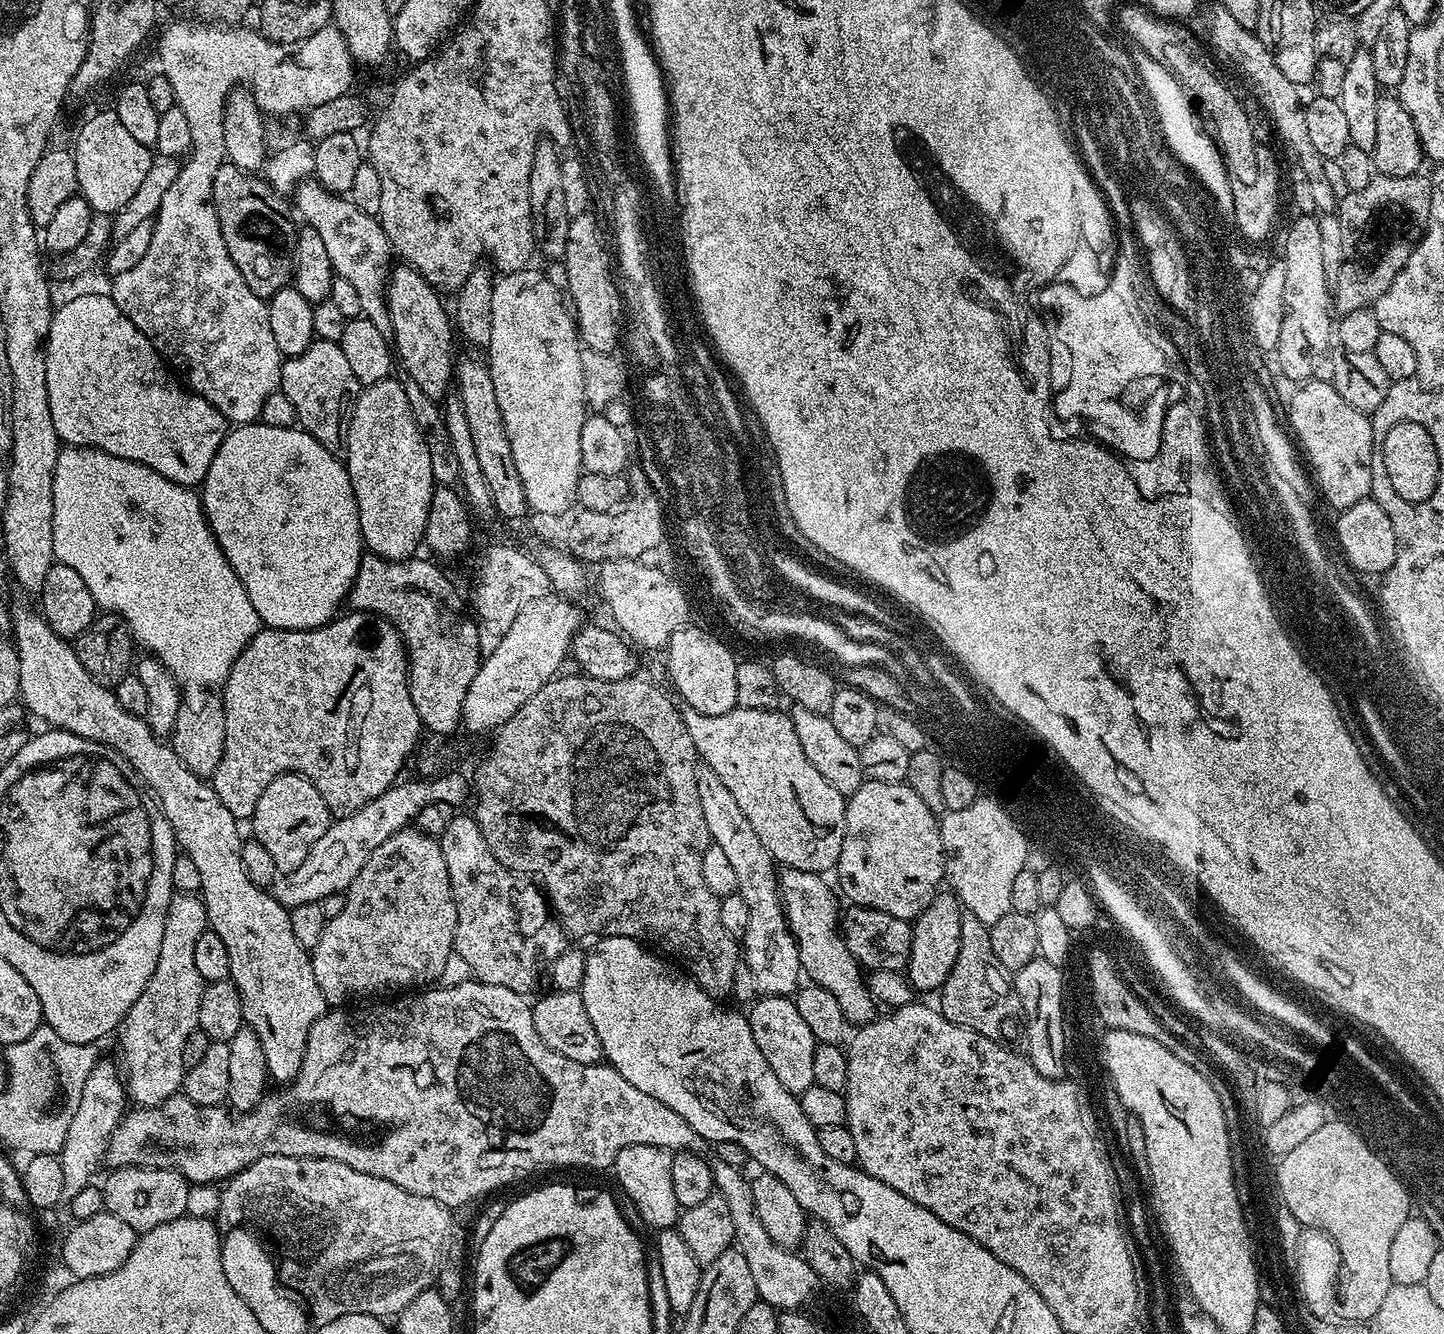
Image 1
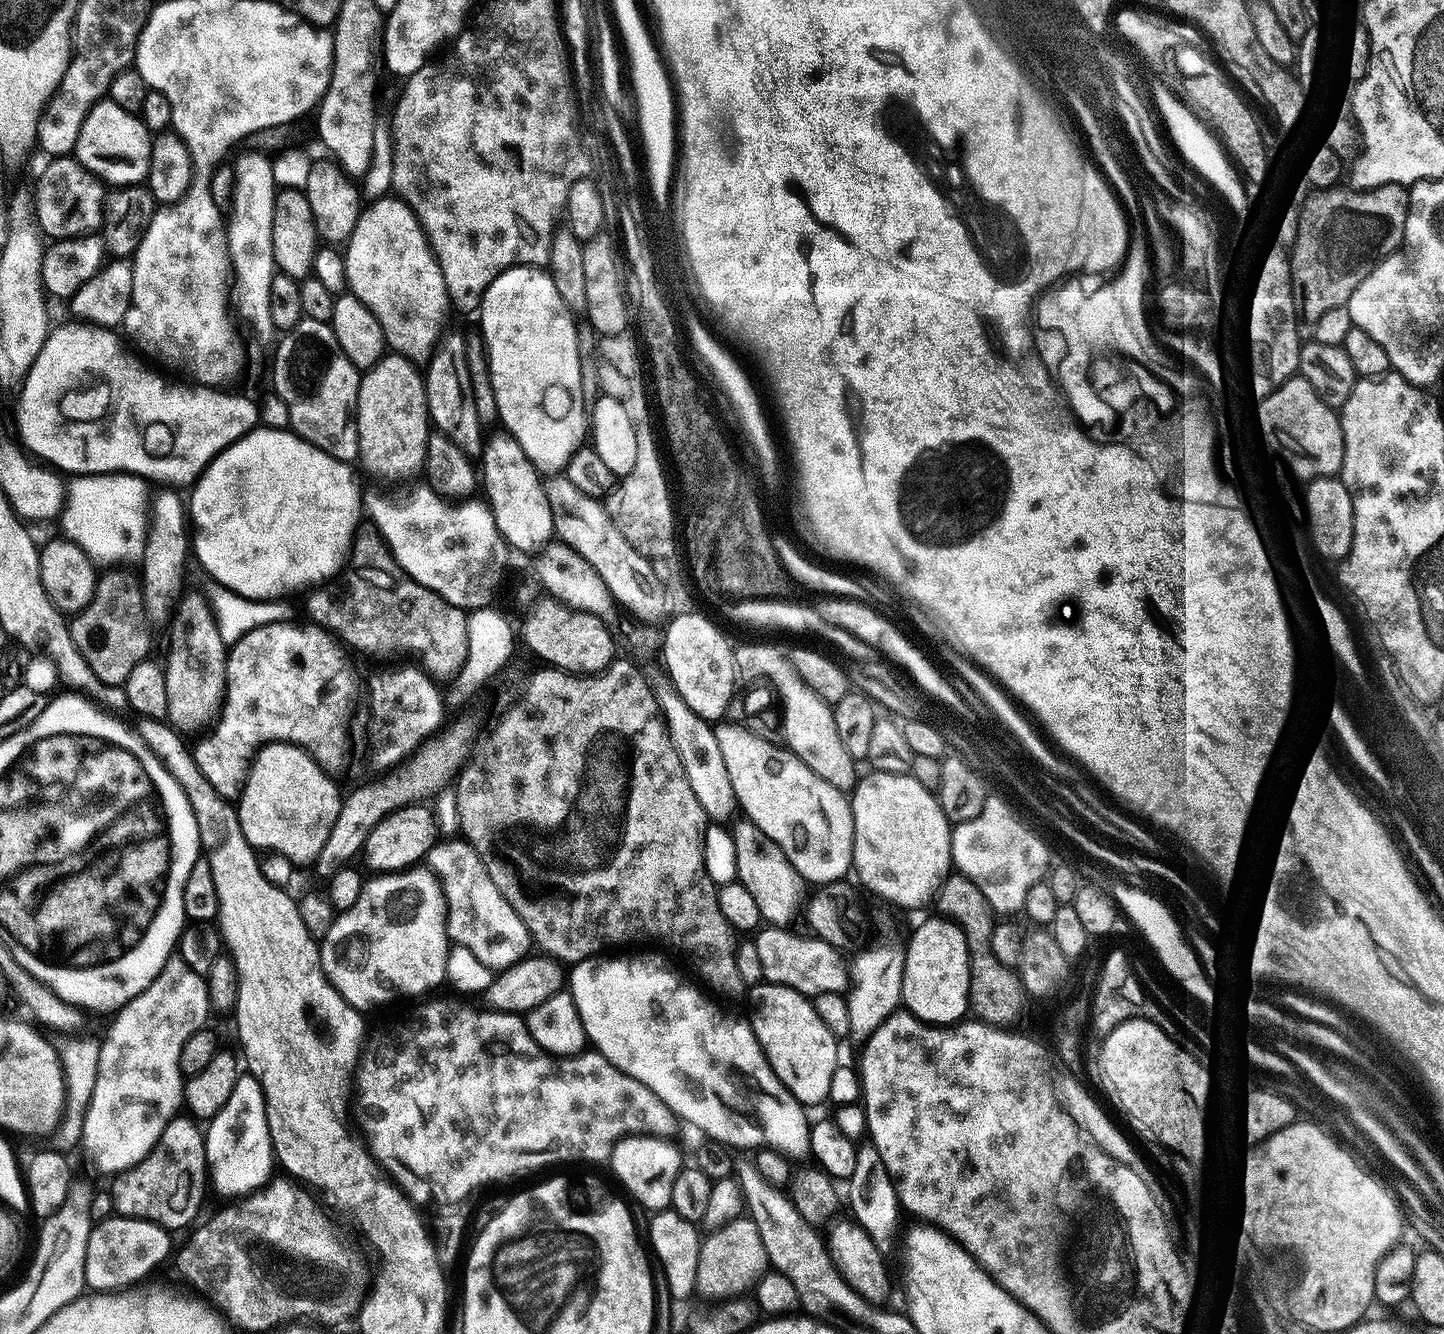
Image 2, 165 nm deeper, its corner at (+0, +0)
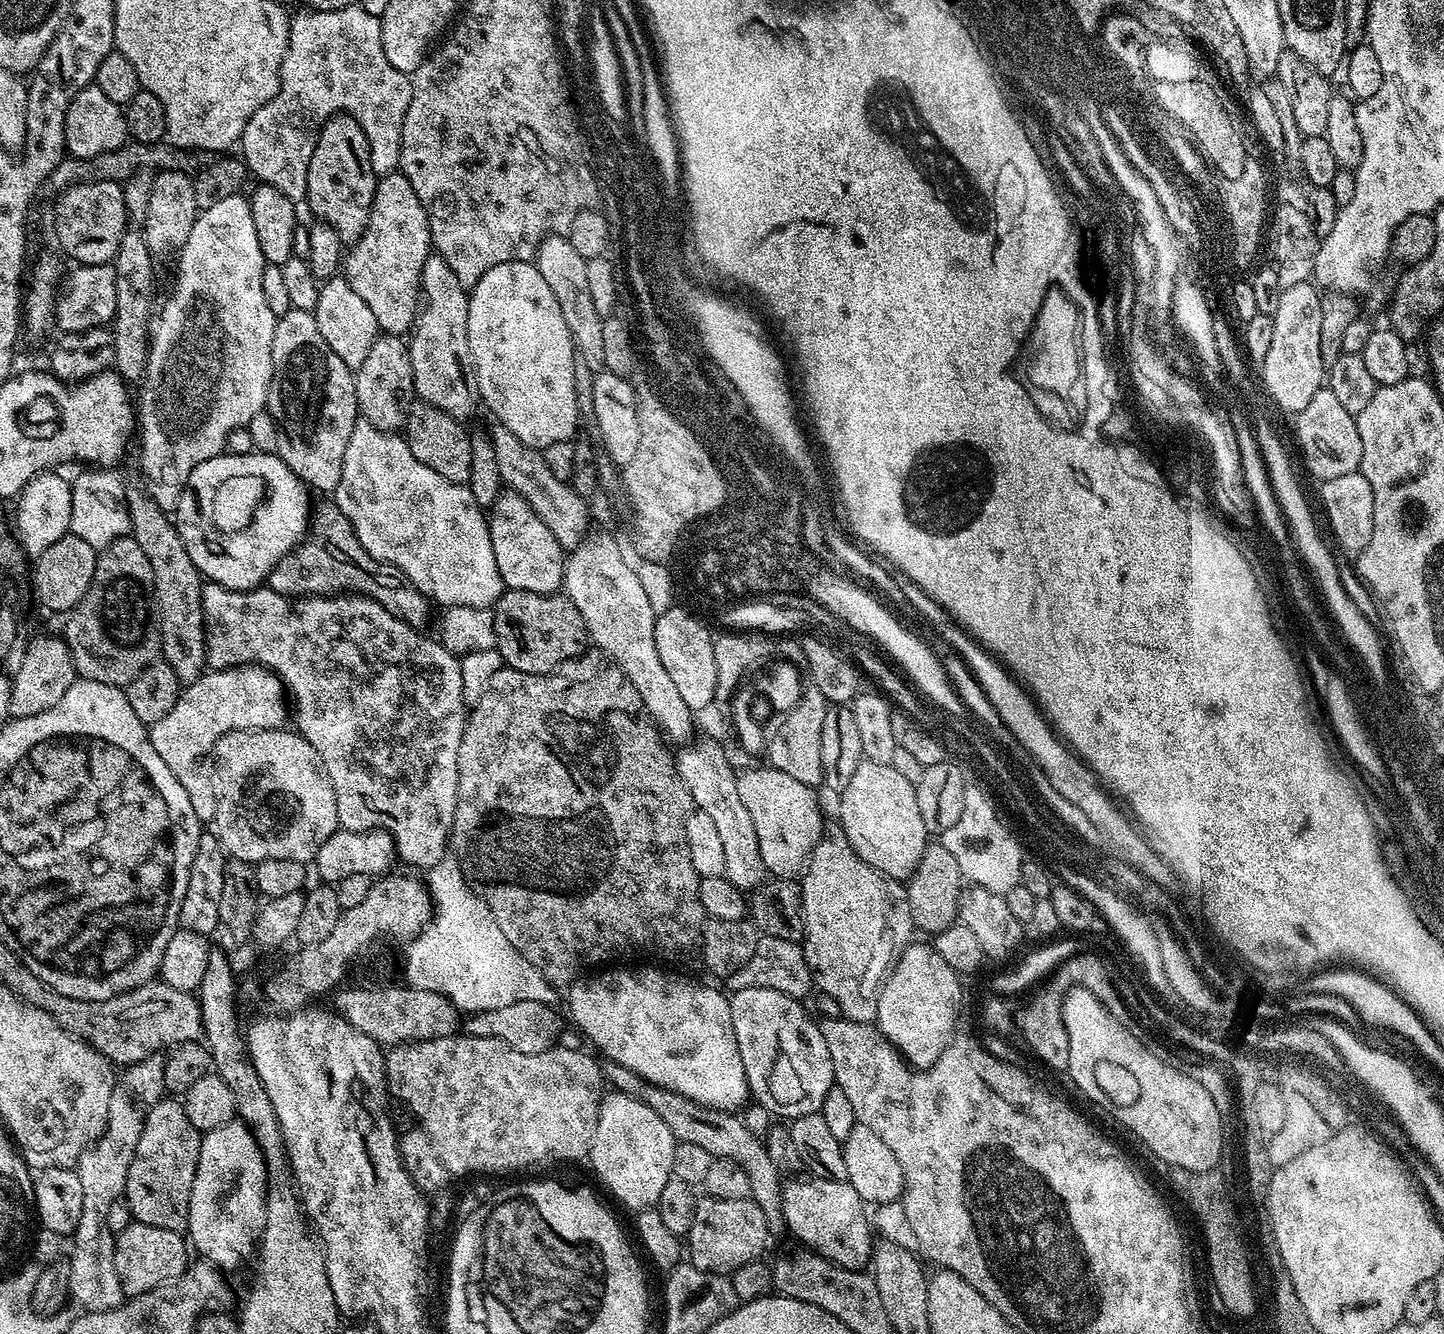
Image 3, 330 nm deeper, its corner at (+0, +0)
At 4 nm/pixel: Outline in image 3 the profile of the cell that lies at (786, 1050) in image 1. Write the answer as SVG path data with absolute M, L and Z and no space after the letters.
M740 988L737 993L730 1000L736 1034L740 1037L741 1045L753 1044L761 1062L768 1064L768 1092L773 1102L780 1107L781 1114L795 1118L820 1112L826 1102L826 1094L836 1084L836 1071L830 1044L824 1037L824 1028L808 1017L807 1010L800 1005L803 1003L795 996L787 996L769 988Z

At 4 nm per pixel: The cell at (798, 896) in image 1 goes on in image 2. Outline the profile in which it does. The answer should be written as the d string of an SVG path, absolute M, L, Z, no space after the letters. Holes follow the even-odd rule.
M747 818L735 821L736 828L731 829L732 841L734 842L734 854L736 855L736 879L750 895L754 897L754 903L758 905L761 921L772 926L788 926L795 918L796 911L801 911L806 900L806 882L790 866L790 862L782 854L782 850L758 826L754 826ZM740 820L740 821L739 821ZM737 823L737 824L736 824Z

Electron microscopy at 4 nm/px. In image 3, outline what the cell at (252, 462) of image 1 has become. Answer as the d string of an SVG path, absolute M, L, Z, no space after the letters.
M245 450L239 454L221 454L202 462L190 474L188 484L174 513L174 523L180 531L182 542L193 559L194 566L198 568L202 577L207 578L211 583L220 584L223 588L231 588L234 592L247 592L251 589L261 587L271 577L272 568L284 556L293 551L305 539L304 527L308 524L308 492L304 484L292 473L292 468L284 460L279 460L268 450Z

